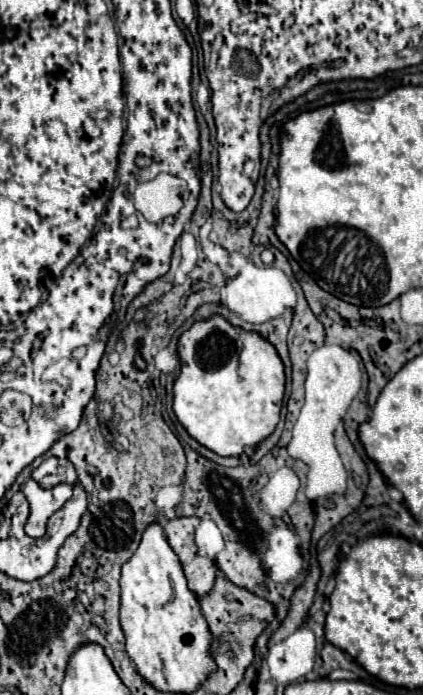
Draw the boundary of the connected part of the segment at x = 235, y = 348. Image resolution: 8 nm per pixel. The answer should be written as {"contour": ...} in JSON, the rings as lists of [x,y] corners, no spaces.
{"contour":[[[215,314],[211,318],[197,320],[179,336],[177,354],[181,370],[173,382],[173,412],[191,438],[215,454],[241,456],[275,430],[285,394],[285,366],[269,340],[257,332],[235,328],[223,316]]]}

